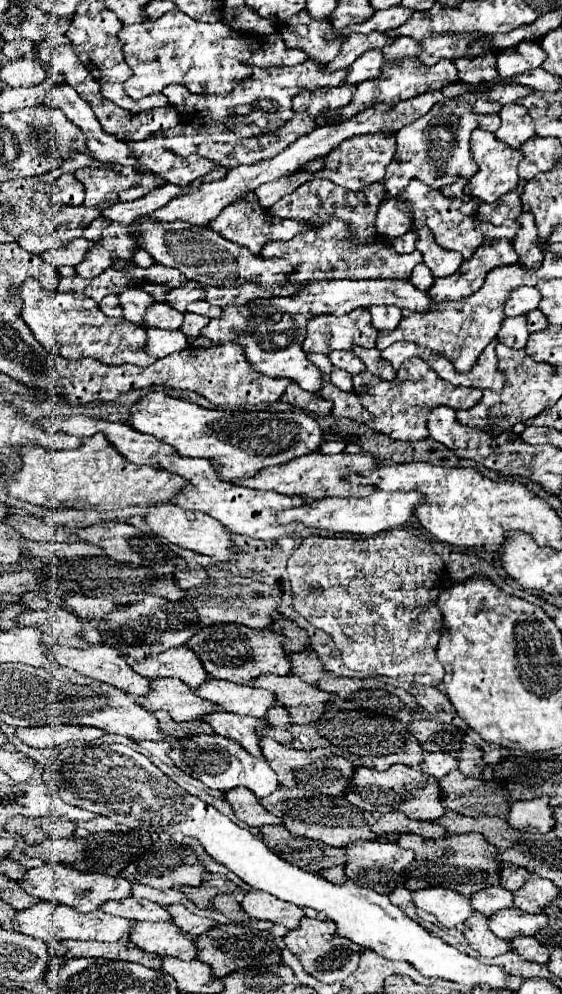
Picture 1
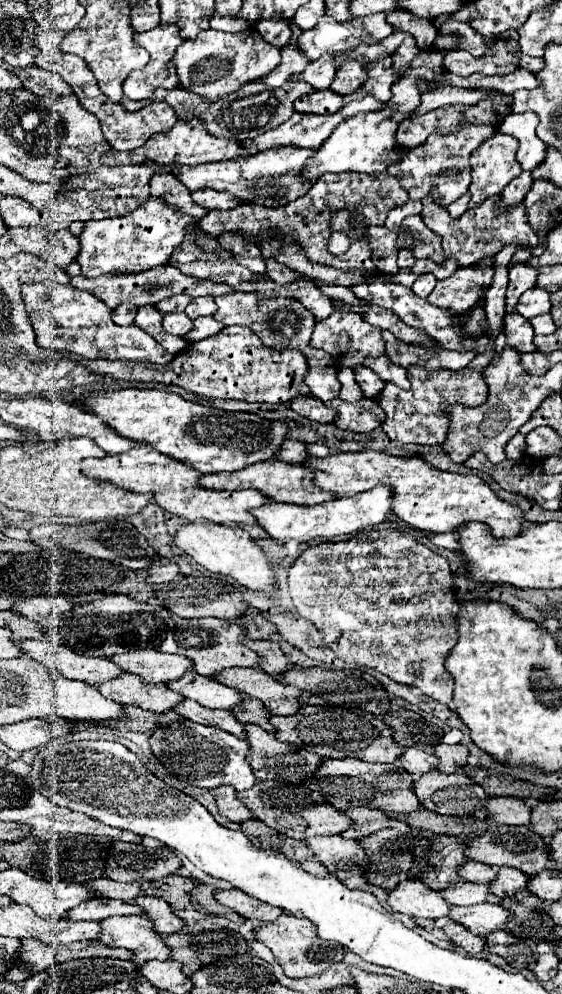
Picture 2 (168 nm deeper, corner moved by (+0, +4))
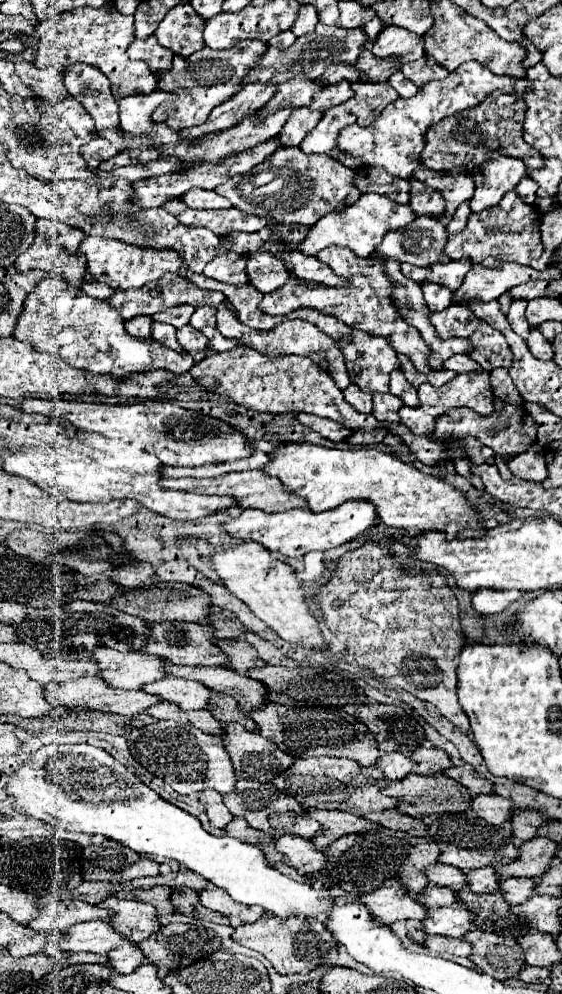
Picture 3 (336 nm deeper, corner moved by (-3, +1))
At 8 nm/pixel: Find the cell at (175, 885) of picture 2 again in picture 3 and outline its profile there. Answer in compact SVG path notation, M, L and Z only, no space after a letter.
M151 887L145 889L145 903L151 903L153 907L157 907L159 915L171 915L175 911L175 907L169 901L171 895L171 887Z

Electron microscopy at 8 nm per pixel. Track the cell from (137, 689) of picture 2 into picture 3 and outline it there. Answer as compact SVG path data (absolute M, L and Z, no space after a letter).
M83 677L83 679L71 679L65 683L49 683L43 687L45 699L51 703L51 707L59 713L61 709L75 709L75 707L85 707L93 711L105 711L105 713L119 713L119 715L137 715L145 713L147 707L159 703L155 695L149 695L145 691L127 691L127 689L111 689L107 683L99 677Z

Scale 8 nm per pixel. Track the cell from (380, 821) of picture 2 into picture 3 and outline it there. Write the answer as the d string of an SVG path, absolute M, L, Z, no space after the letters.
M309 809L307 811L309 817L313 817L315 821L321 823L321 835L313 835L313 845L317 849L325 847L327 843L333 843L339 837L345 837L349 833L361 833L361 831L369 831L375 829L377 825L345 813L345 811L321 811L321 809Z

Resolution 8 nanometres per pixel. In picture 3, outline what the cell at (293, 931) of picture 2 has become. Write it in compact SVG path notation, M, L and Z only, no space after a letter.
M265 913L265 915L261 915L261 919L257 919L257 923L235 927L231 939L243 947L259 951L283 975L305 973L305 971L317 969L321 965L329 965L337 957L337 943L333 939L333 935L329 935L329 931L325 931L325 925L315 919L289 917L283 921L281 917Z

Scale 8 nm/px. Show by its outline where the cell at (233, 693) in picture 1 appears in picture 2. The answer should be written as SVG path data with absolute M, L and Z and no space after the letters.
M194 670L186 672L180 680L170 682L168 688L190 700L196 700L198 704L202 704L206 708L232 710L234 704L240 704L240 700L246 698L236 688L224 686L218 680L208 678L208 676L198 676L198 672L194 672Z

